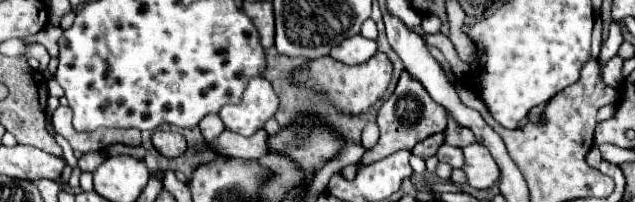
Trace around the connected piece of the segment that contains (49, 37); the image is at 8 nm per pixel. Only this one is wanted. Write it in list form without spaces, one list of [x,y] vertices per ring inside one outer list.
[[[44,27],[42,31],[38,31],[36,35],[30,35],[24,39],[24,43],[40,43],[46,47],[46,51],[50,53],[50,57],[56,57],[58,55],[58,39],[62,35],[62,29],[60,27]]]

